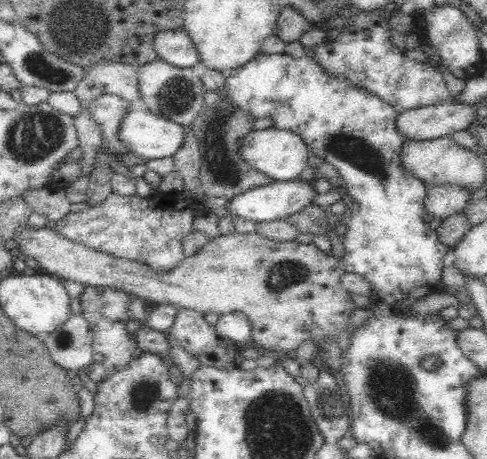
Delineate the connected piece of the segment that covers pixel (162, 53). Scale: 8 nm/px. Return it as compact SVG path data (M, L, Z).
M181 28L157 31L152 39L152 48L156 59L163 60L175 67L197 68L199 54L195 44Z

